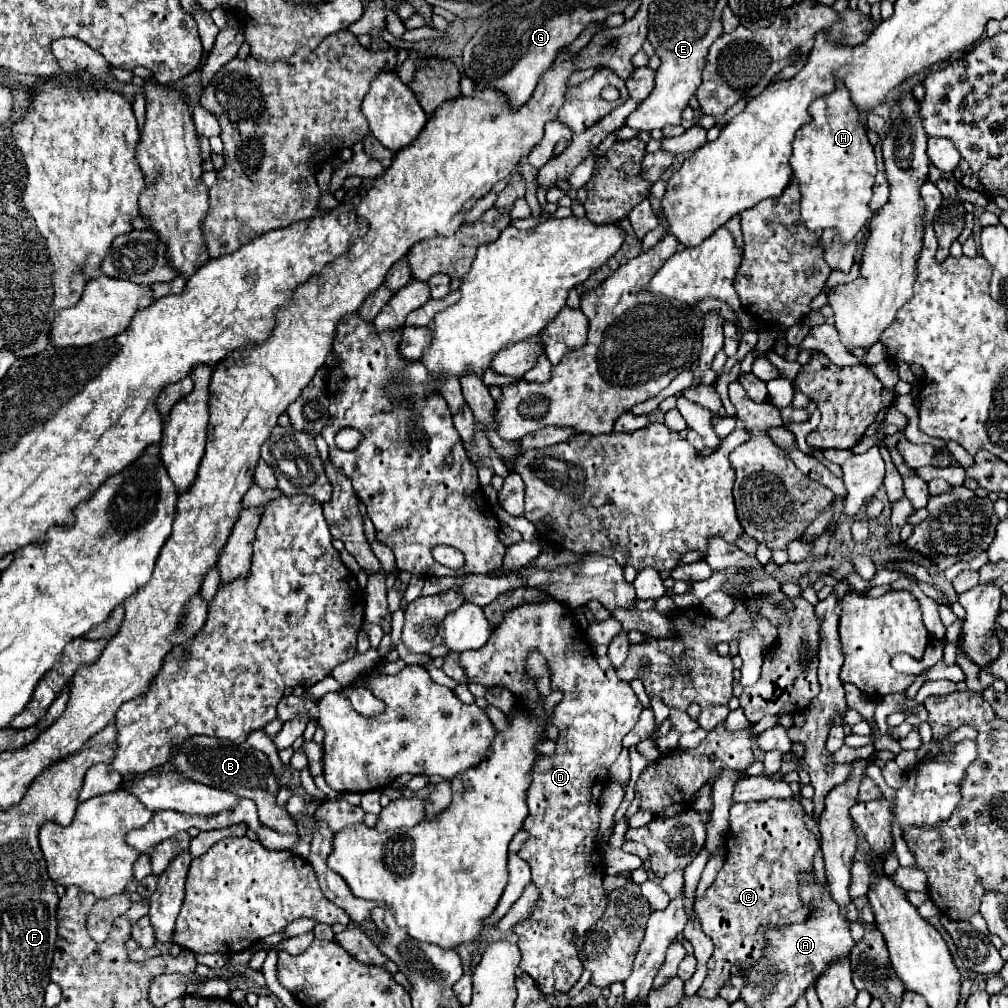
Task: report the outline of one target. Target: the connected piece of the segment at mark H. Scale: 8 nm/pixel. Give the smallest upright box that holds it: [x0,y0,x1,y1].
[791,83,877,245]

